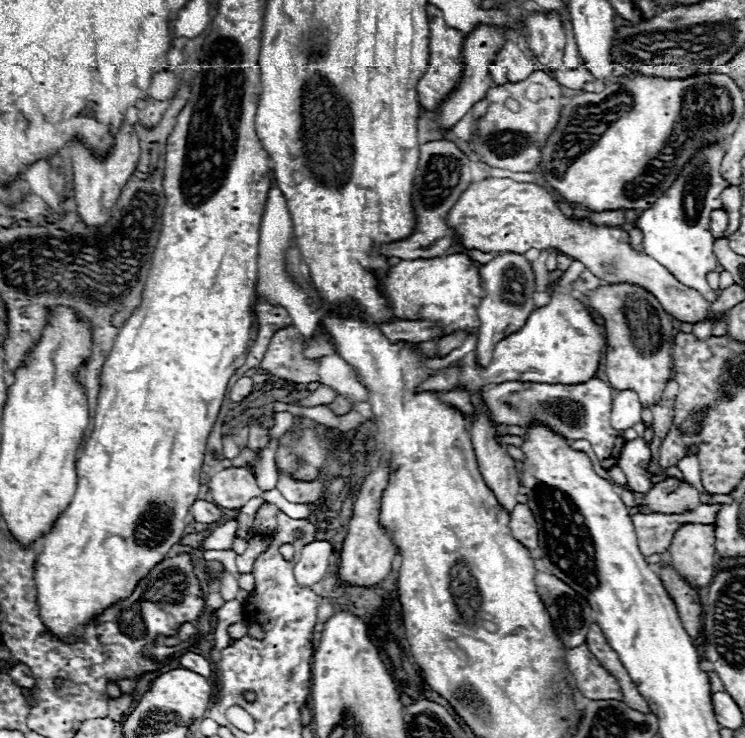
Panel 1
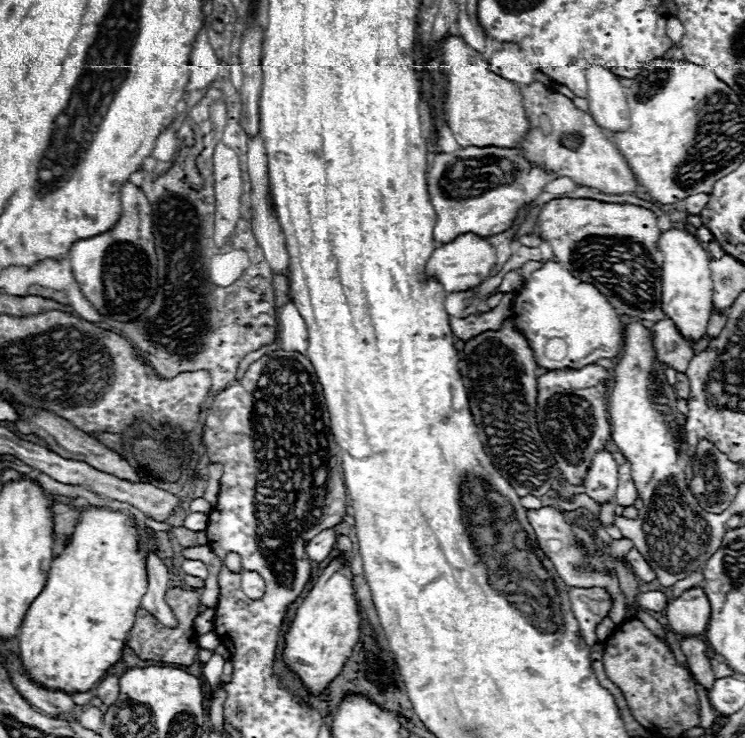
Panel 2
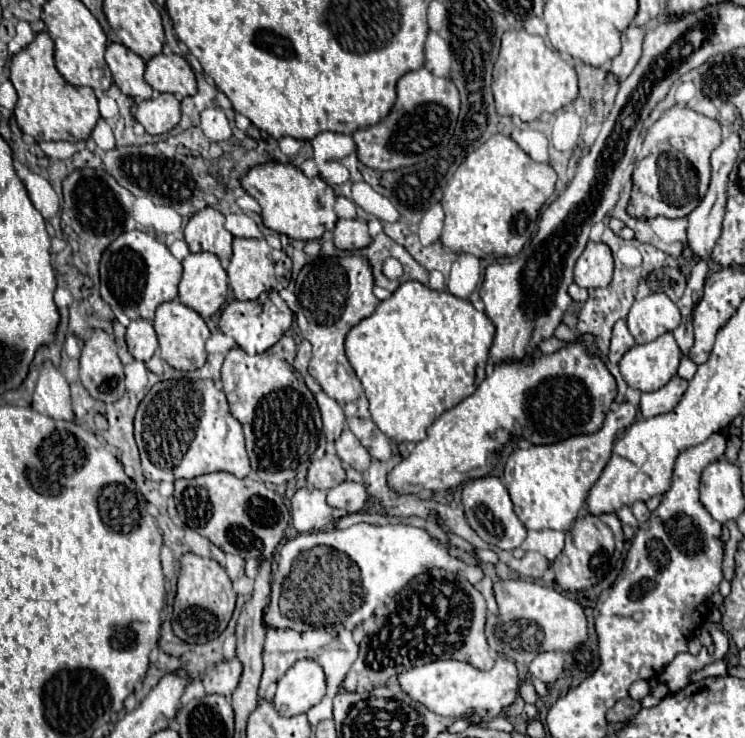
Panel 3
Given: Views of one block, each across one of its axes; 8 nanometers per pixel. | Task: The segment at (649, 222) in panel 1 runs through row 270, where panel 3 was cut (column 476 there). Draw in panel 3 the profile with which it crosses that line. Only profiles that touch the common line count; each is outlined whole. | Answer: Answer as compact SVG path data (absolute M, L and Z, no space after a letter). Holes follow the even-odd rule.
M498 656L492 670L482 672L468 662L458 660L436 660L424 666L398 674L400 688L416 702L440 716L460 716L464 710L474 708L480 718L496 718L506 706L516 700L518 694L518 670L512 660Z

